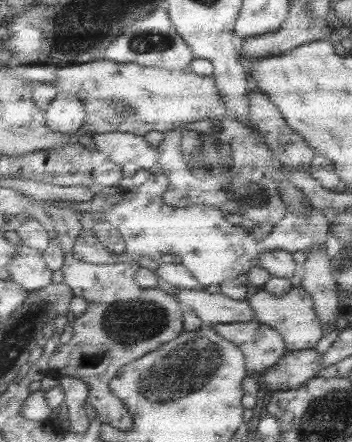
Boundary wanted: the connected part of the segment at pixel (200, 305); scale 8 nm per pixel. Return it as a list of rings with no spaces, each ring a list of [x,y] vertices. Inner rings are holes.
[[[177,289],[175,296],[181,303],[183,310],[195,311],[195,314],[201,318],[205,326],[211,327],[219,324],[231,323],[249,323],[255,321],[255,311],[252,306],[249,306],[247,300],[235,300],[221,292],[212,293],[201,290],[181,290]]]

